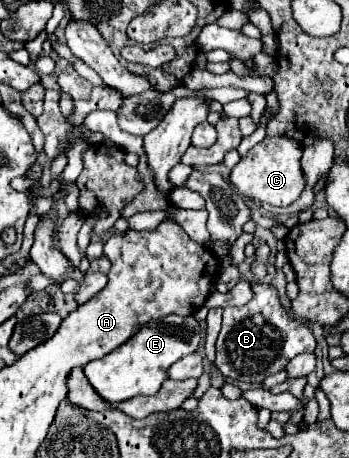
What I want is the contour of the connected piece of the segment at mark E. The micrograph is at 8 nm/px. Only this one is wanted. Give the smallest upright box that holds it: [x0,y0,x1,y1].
[84,314,202,404]

